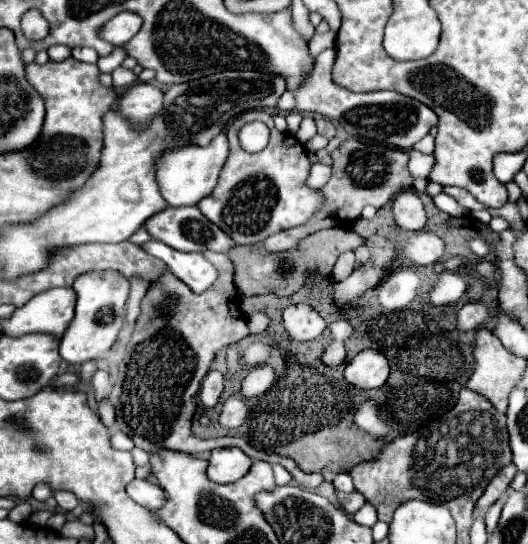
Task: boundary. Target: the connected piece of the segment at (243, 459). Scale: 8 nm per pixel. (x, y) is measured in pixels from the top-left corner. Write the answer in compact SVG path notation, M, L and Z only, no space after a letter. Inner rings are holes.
M238 447L214 449L210 455L208 477L216 483L234 483L248 473L252 459Z

